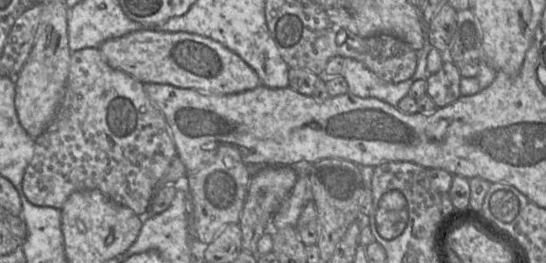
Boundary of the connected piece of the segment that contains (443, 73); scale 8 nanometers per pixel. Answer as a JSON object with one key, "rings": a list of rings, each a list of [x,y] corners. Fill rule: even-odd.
{"rings":[[[445,61],[441,69],[427,77],[427,95],[437,108],[446,107],[460,96],[461,75],[451,61]]]}

